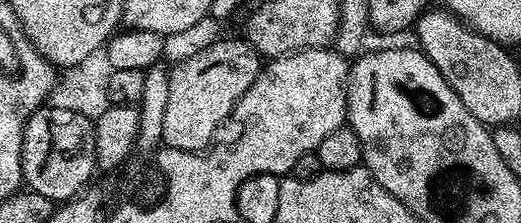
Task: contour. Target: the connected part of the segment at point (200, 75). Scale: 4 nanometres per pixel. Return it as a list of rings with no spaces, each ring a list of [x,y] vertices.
[[[221,38],[172,67],[171,93],[161,137],[168,149],[208,151],[214,145],[217,129],[228,120],[232,110],[234,113],[238,109],[242,96],[255,84],[263,69],[263,58],[252,42],[241,38]]]

